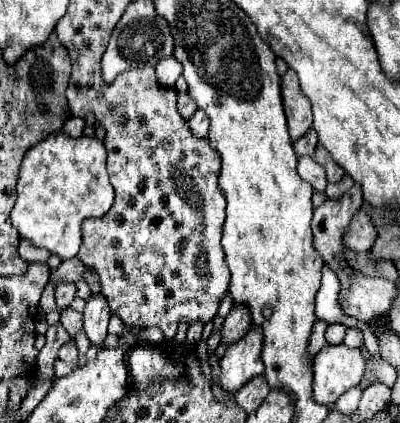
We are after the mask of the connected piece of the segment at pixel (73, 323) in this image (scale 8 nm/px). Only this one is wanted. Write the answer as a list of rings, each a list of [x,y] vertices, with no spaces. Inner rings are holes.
[[[66,308],[66,310],[62,310],[60,324],[62,324],[62,326],[68,330],[68,334],[74,338],[74,336],[82,330],[84,320],[82,320],[82,314],[80,314],[80,312],[74,312],[72,308]]]

